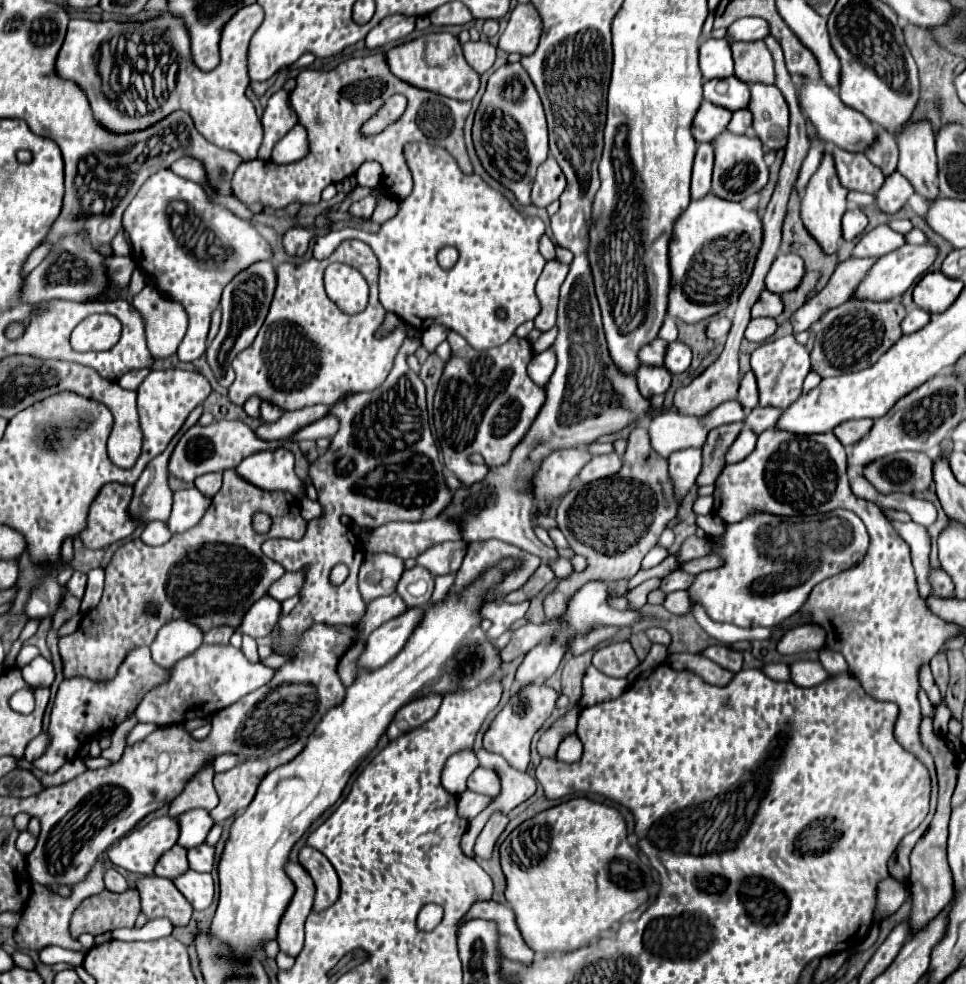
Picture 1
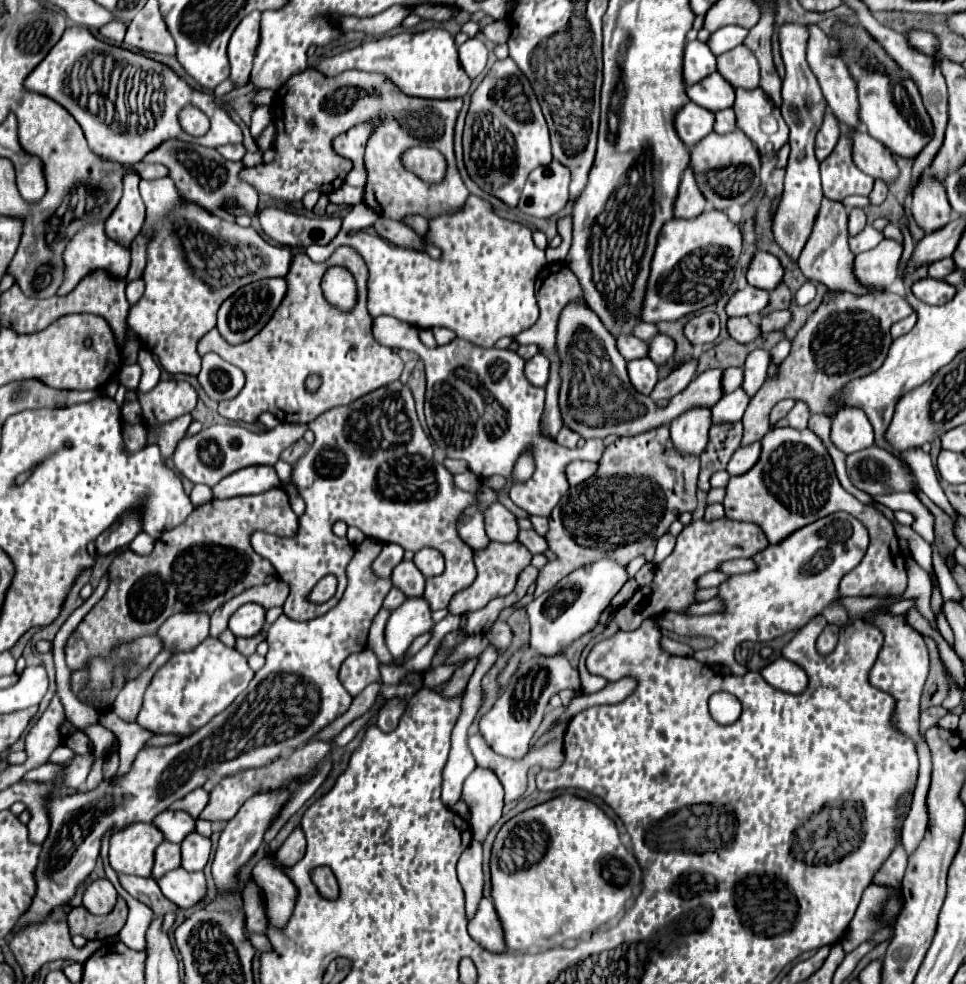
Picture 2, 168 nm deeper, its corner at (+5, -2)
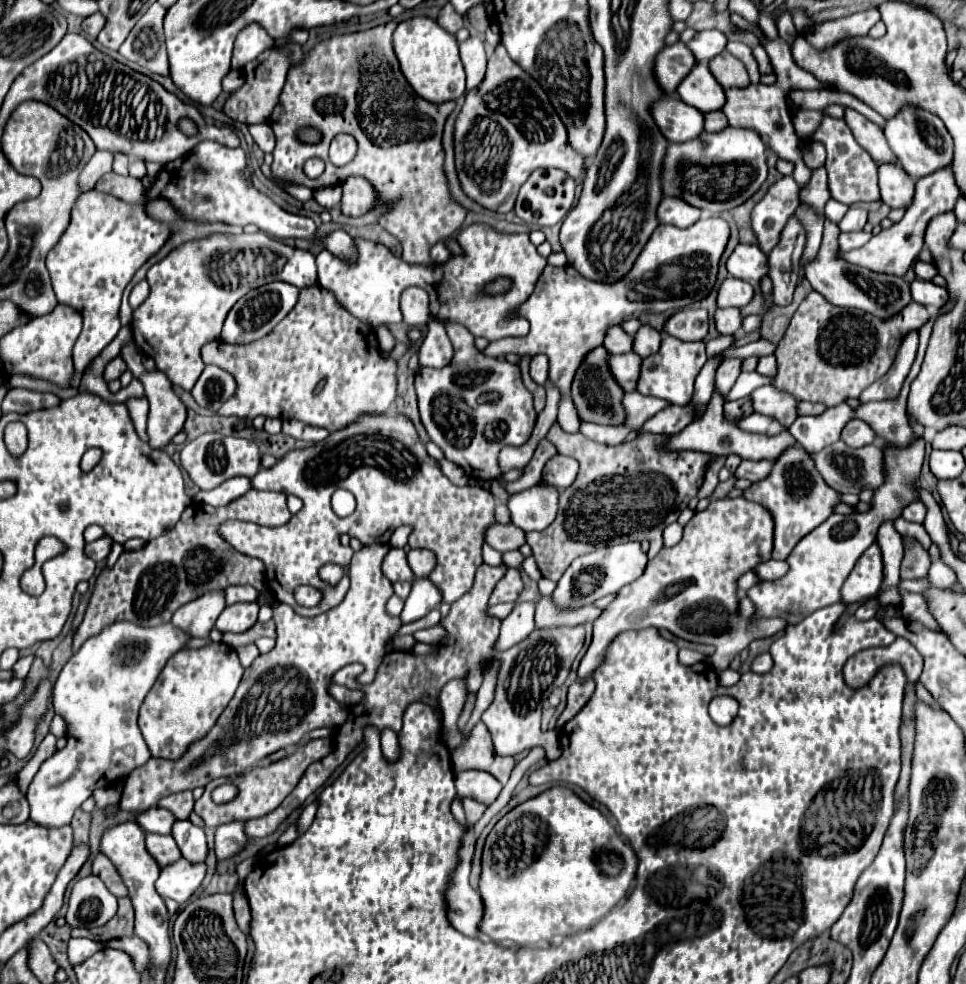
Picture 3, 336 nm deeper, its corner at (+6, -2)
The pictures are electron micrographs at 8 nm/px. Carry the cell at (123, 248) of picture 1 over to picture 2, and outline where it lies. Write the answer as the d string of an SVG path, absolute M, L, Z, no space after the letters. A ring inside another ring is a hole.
M136 174L124 178L124 196L104 224L106 236L124 248L130 248L144 222L144 202L138 194L138 182L140 176Z

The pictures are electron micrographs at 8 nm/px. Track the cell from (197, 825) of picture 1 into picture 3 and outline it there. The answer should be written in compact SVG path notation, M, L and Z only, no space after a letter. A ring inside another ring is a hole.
M149 808L149 812L141 812L137 816L137 824L145 832L155 832L155 834L171 834L173 822L175 816L163 808Z

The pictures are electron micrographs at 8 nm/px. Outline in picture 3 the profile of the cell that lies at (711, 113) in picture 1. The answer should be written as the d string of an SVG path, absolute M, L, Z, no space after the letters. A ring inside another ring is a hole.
M661 96L651 104L651 116L669 142L695 140L703 132L703 112L675 96Z

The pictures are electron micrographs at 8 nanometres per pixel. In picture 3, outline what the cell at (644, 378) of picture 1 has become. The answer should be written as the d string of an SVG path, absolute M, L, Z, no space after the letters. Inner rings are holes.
M627 352L621 356L609 354L609 372L613 372L613 378L625 392L633 392L639 380L639 366L641 358L635 352Z

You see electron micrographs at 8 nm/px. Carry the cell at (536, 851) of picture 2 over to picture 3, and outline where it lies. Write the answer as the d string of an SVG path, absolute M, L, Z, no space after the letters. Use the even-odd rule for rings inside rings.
M549 788L507 812L487 836L479 878L485 912L479 930L493 942L511 940L517 946L575 934L593 926L627 896L635 870L637 858L633 848L617 836L599 810L585 804L569 788Z

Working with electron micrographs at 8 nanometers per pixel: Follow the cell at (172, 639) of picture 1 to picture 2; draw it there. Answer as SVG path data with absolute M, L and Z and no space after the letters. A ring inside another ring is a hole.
M182 612L170 616L160 628L158 628L158 638L162 640L164 650L178 654L178 652L190 652L196 648L202 640L208 638L208 624L210 616L208 614L198 614L198 612Z

